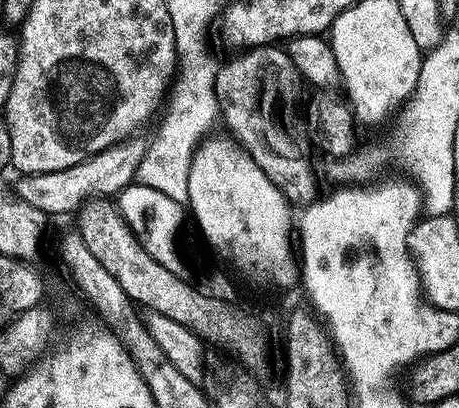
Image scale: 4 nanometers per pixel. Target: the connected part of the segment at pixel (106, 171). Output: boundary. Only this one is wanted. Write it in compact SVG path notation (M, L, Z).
M131 134L125 140L120 140L76 166L68 166L64 170L19 175L17 195L36 210L53 217L77 213L83 204L89 204L91 200L117 197L118 193L137 177L138 167L146 153L147 141L142 141L139 136Z

